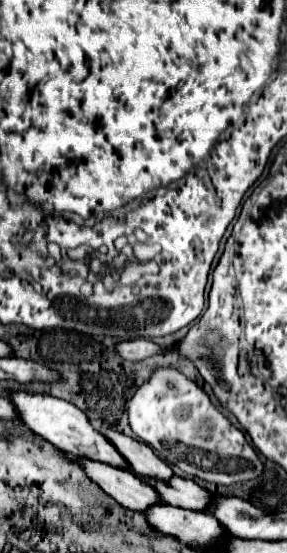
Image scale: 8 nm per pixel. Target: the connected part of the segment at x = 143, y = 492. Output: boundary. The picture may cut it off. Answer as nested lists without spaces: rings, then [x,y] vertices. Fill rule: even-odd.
[[[87,459],[75,461],[83,461],[87,475],[91,475],[91,479],[95,479],[95,483],[125,509],[145,513],[149,507],[163,503],[157,489],[141,481],[131,471],[119,471],[115,467],[107,467],[105,463],[89,463]]]

